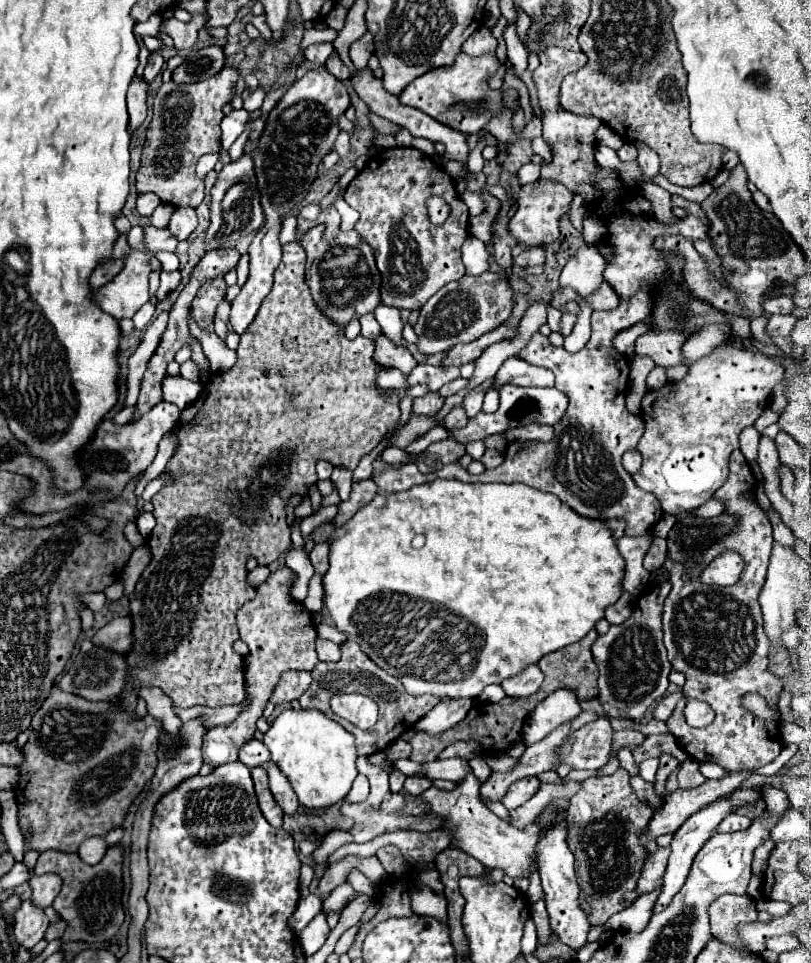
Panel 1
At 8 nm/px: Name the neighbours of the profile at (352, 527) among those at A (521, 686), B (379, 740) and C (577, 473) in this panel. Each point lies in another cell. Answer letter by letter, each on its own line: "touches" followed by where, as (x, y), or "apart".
A: touches (519, 672)
B: touches (391, 674)
C: touches (499, 482)

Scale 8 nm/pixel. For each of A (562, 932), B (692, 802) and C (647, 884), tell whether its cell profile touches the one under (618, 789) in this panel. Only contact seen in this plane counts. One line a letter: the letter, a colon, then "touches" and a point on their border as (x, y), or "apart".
A: touches (576, 875)
B: touches (645, 828)
C: touches (640, 874)

